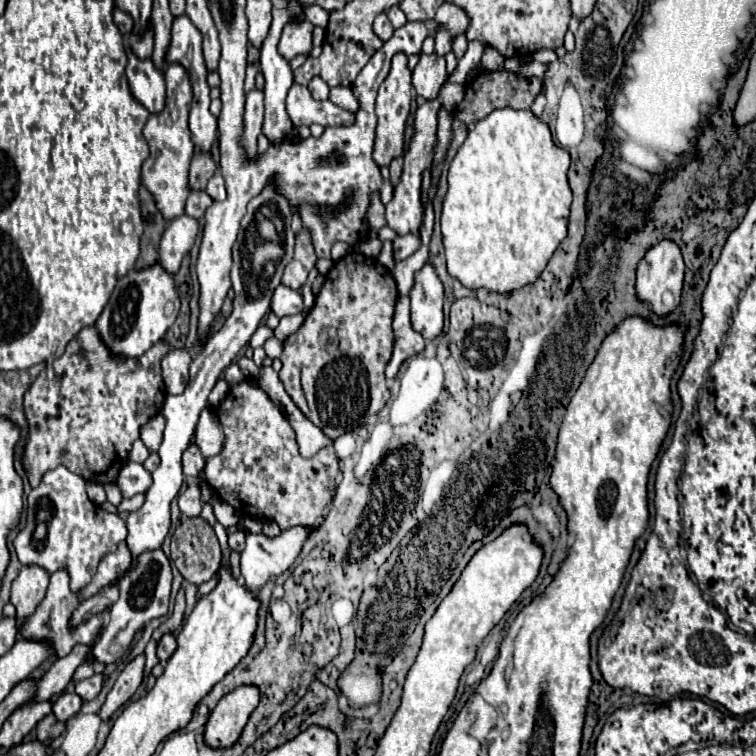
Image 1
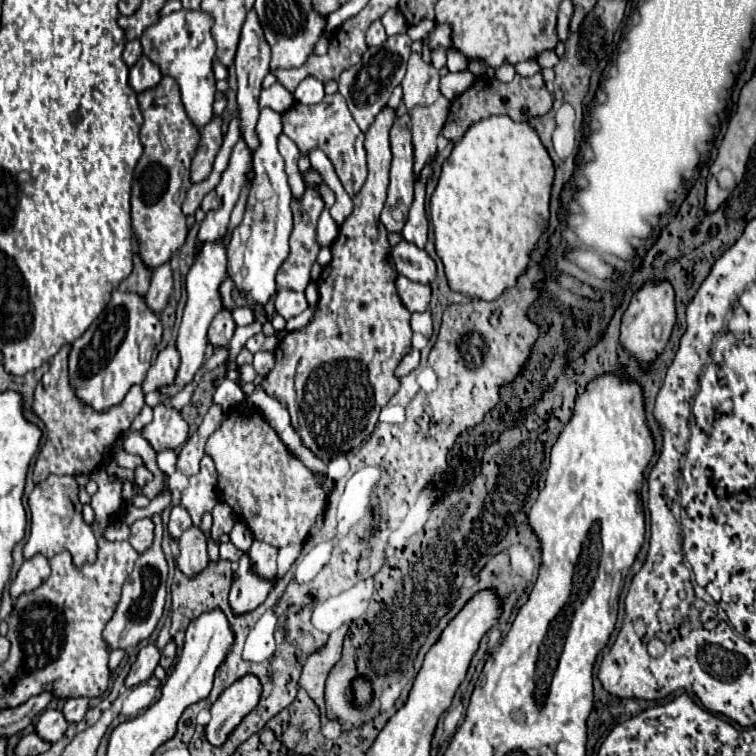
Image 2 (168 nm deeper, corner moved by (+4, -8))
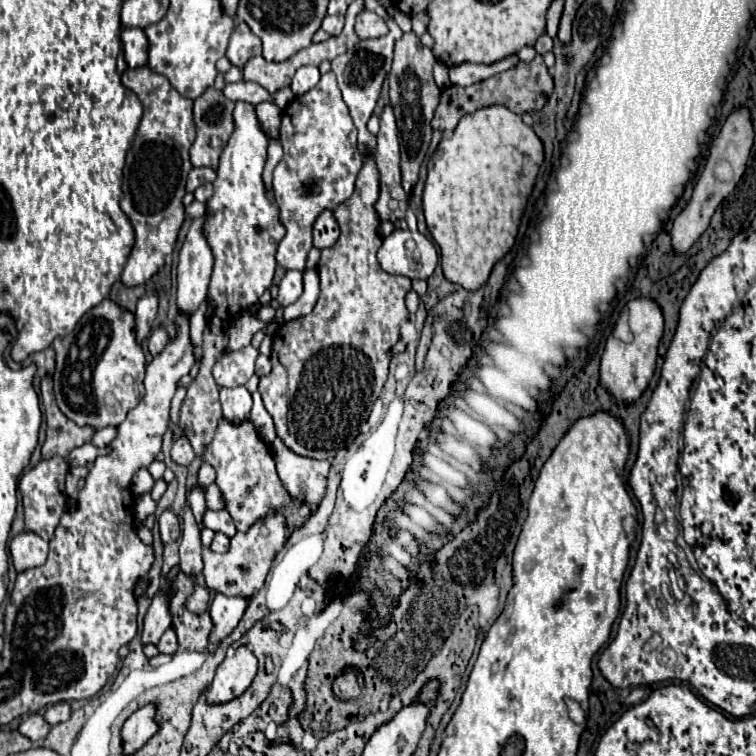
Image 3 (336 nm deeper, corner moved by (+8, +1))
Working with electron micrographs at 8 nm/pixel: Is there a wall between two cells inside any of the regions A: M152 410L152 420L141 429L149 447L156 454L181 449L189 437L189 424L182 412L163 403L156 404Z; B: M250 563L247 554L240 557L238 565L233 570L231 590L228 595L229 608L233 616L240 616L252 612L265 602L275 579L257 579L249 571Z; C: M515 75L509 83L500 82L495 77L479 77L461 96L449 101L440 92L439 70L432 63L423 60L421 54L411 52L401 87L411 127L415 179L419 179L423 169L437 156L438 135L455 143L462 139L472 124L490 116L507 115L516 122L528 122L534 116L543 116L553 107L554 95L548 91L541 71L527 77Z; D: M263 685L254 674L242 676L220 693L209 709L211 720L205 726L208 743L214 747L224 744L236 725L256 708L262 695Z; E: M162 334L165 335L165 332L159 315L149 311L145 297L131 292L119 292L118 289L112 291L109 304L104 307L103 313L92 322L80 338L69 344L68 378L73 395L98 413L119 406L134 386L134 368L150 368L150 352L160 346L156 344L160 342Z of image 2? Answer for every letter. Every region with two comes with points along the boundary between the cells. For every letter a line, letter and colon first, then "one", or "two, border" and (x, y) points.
A: one
B: one
C: two, border (451, 101), (447, 117), (439, 131), (440, 133)
D: one
E: one

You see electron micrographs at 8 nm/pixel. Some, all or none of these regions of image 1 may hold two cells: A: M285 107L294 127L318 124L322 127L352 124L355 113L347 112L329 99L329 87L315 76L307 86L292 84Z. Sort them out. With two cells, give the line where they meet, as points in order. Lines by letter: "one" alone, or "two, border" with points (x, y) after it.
A: two, border (307, 86), (307, 90), (315, 99), (328, 99)

